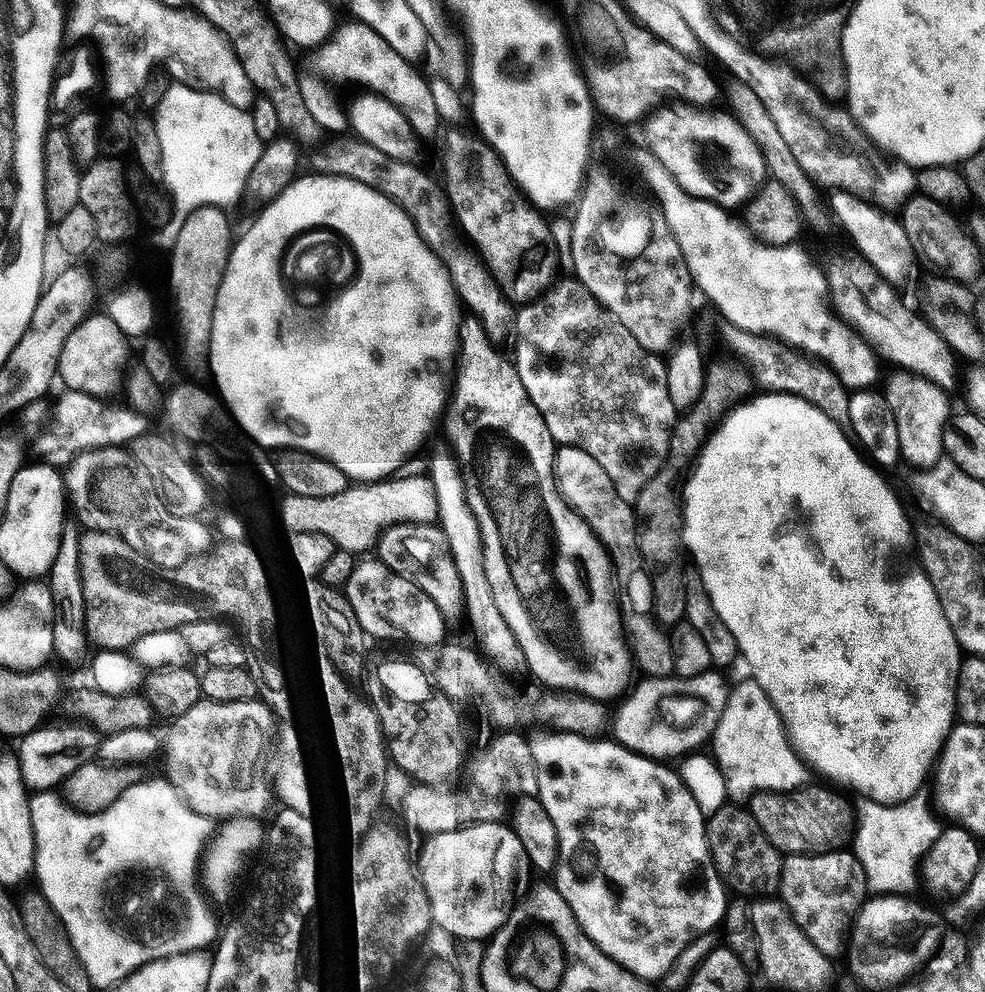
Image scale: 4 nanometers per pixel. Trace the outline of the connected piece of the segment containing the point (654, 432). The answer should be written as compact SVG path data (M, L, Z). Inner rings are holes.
M575 278L561 279L515 313L518 334L514 363L526 392L544 413L552 439L560 446L586 450L612 478L619 496L639 497L642 486L664 465L678 419L677 401L670 398L665 361L644 348L613 312Z

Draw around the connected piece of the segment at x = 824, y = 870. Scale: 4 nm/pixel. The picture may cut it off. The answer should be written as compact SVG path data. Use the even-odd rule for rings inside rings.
M814 852L811 854L788 854L783 857L784 869L780 875L779 899L784 901L794 922L830 958L837 958L849 943L850 929L856 913L864 905L870 889L866 874L855 852Z

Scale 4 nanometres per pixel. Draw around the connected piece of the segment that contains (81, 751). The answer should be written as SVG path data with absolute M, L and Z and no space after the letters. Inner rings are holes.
M63 722L57 728L41 726L19 737L20 752L15 753L20 765L20 777L25 789L33 793L46 792L61 785L65 777L74 774L78 766L89 763L98 750L98 736L79 722ZM56 784L56 786L55 786Z

